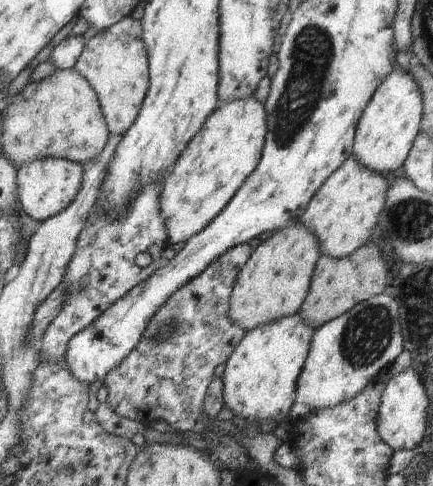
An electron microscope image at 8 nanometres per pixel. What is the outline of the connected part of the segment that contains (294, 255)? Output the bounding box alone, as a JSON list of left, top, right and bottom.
[229,223,321,333]

